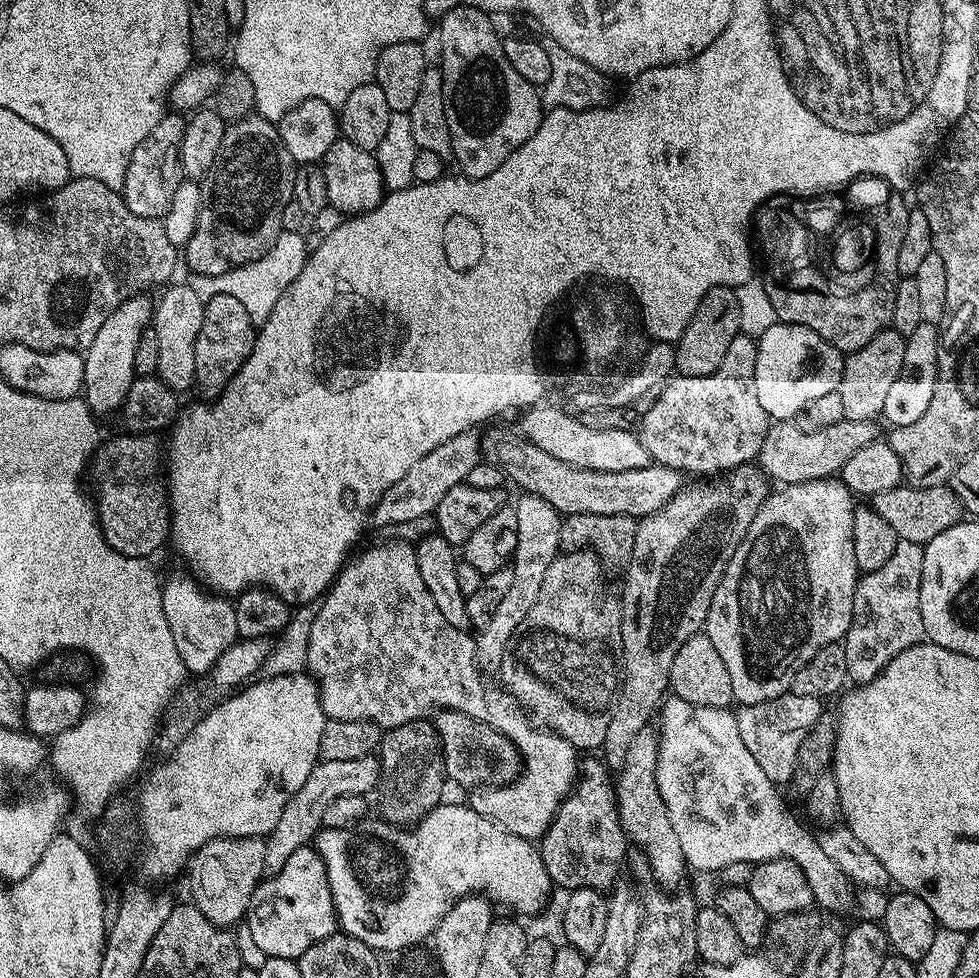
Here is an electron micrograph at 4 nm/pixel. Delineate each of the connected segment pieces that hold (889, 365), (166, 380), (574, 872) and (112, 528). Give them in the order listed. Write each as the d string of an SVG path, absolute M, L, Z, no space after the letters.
M889 326L874 338L870 338L870 342L862 346L862 350L847 353L838 389L842 394L842 410L845 420L872 422L883 417L886 398L902 370L902 358L906 358L907 345L905 333L898 332Z
M188 282L175 284L165 287L164 297L157 299L154 304L154 331L158 338L158 366L155 375L159 376L167 388L183 394L196 382L194 342L198 342L198 330L202 330L206 300L204 296L196 294Z
M581 759L578 764L578 776L573 789L565 796L556 816L550 822L550 826L544 831L544 835L538 841L540 857L548 871L553 885L564 887L564 890L574 888L599 888L608 890L617 883L616 864L625 861L626 853L630 848L630 841L620 824L620 815L616 809L616 793L614 780L610 775L603 759Z
M152 434L116 436L99 445L96 464L96 519L106 542L123 556L152 558L170 540L172 517L162 475L162 444Z

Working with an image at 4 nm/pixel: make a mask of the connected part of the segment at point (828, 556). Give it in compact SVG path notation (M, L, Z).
M829 478L827 480L811 480L801 484L785 484L779 490L767 497L764 503L760 505L758 514L738 550L734 550L734 558L724 571L724 577L720 579L718 590L710 602L710 610L706 621L706 634L710 642L714 642L714 650L718 650L718 658L726 666L726 671L730 674L730 686L732 687L732 699L737 705L761 704L770 702L774 698L785 695L792 687L792 679L822 650L827 644L839 644L843 641L845 634L850 626L852 617L852 603L856 593L856 582L858 579L858 569L854 562L854 542L852 541L852 516L854 513L854 494L838 478Z

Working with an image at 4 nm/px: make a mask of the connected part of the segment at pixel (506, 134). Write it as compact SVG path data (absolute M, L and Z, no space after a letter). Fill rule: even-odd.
M462 2L450 14L439 17L440 24L440 61L438 67L442 78L442 90L446 102L446 122L450 122L450 142L452 156L460 163L459 171L463 175L480 180L494 174L518 146L531 138L542 119L542 96L526 78L522 78L510 62L506 62L504 41L501 33L496 33L492 25L493 17L489 13Z

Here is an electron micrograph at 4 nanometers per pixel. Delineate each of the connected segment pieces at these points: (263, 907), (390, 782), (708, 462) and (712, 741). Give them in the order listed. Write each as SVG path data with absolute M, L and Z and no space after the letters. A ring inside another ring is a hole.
M315 847L294 850L282 870L261 879L248 907L248 936L265 957L296 960L310 946L337 931L336 907L330 894L324 863Z
M413 722L389 728L381 735L378 759L384 792L383 815L392 822L419 821L421 816L441 803L446 785L441 743L431 723Z
M738 335L730 342L718 370L705 376L676 374L659 389L660 397L645 410L638 427L642 446L655 463L681 474L697 472L697 477L708 478L711 472L728 474L743 469L748 466L743 464L759 457L770 418L758 402L754 386L757 347L753 337Z
M672 696L663 701L658 712L660 749L658 750L658 790L666 810L670 814L670 826L682 842L684 863L689 869L719 873L732 863L748 863L753 866L763 860L793 860L802 874L806 874L806 886L810 886L813 901L825 913L840 912L854 900L854 885L838 870L838 865L822 850L817 833L800 825L800 820L784 805L781 789L754 762L754 754L746 750L742 734L738 734L738 722L728 708L694 706L682 698Z

